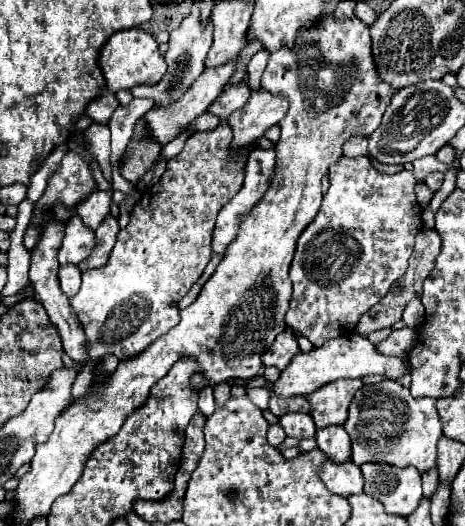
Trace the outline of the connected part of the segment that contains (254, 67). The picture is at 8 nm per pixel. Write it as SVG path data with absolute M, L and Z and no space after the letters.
M260 50L258 54L252 56L252 60L250 60L250 64L248 64L246 82L248 82L248 86L250 86L252 92L256 92L258 88L262 88L262 86L260 86L260 76L262 76L262 72L264 72L264 68L266 68L268 56L270 56L268 50Z

